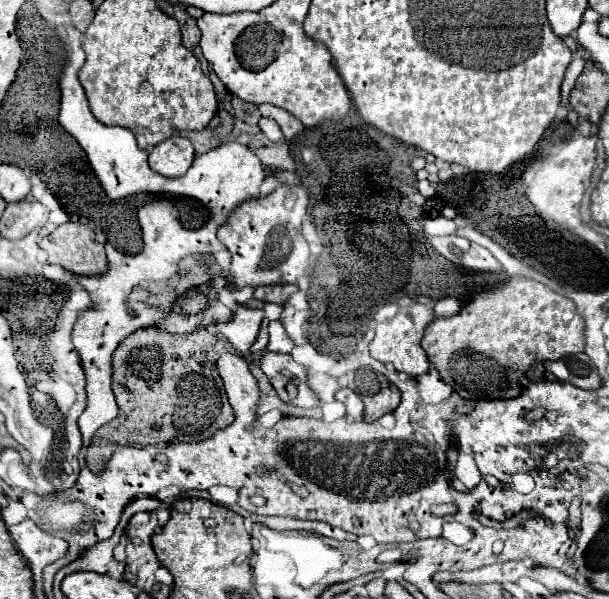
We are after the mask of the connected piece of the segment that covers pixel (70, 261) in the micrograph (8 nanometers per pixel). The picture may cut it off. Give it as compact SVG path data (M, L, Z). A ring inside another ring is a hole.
M64 223L60 227L56 227L48 237L44 237L40 241L40 247L48 253L48 261L56 263L60 267L64 267L66 271L74 273L74 275L102 275L106 271L106 253L104 253L104 245L96 241L94 231L84 225L84 223Z

